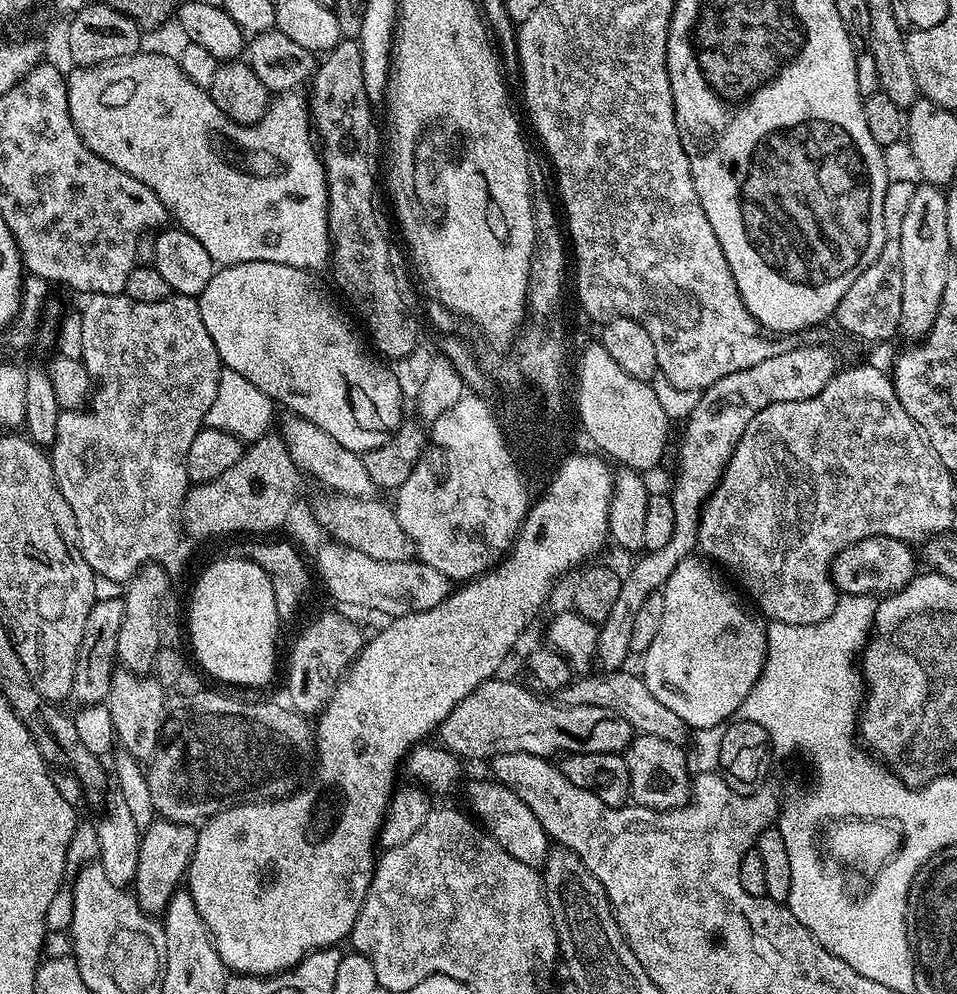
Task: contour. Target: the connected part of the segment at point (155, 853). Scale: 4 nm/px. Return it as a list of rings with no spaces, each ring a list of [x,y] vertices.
[[[157,818],[153,820],[151,826],[143,829],[132,890],[139,902],[139,908],[144,913],[155,916],[163,915],[170,898],[179,889],[187,873],[196,844],[197,829],[191,824],[174,823],[172,820]]]

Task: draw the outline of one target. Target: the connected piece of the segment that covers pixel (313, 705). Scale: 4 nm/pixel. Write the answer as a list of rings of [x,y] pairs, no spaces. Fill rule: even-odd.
[[[324,612],[313,624],[304,628],[304,633],[292,644],[292,657],[288,660],[288,700],[295,711],[301,714],[318,714],[328,704],[328,699],[334,694],[339,686],[340,679],[344,677],[348,667],[356,661],[356,656],[366,643],[366,636],[360,633],[356,624],[351,624],[340,612]]]

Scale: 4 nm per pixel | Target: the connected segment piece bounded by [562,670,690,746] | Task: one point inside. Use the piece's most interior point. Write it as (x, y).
(622, 692)

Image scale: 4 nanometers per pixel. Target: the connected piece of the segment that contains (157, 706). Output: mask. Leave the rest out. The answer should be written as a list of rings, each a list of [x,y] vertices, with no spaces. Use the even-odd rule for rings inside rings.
[[[116,670],[112,674],[112,689],[108,691],[107,706],[114,718],[114,730],[119,745],[134,758],[148,762],[155,757],[162,744],[164,718],[166,715],[165,689],[155,675],[136,675],[127,670]]]

